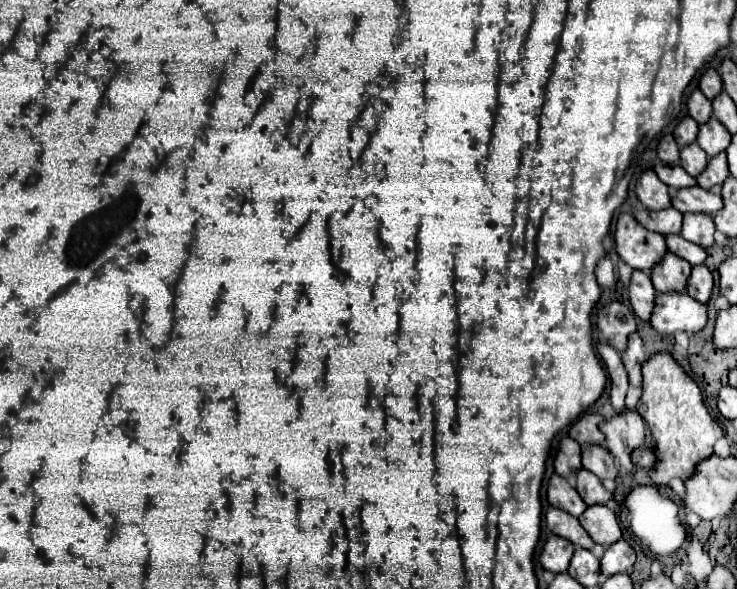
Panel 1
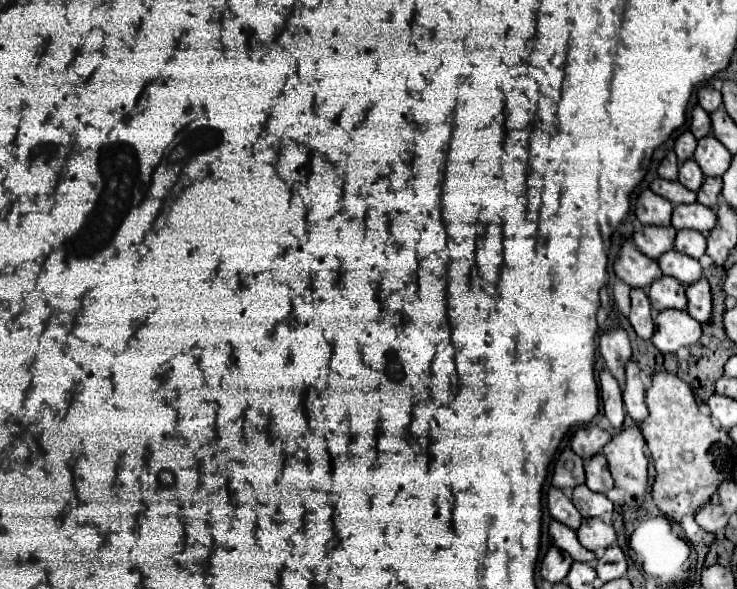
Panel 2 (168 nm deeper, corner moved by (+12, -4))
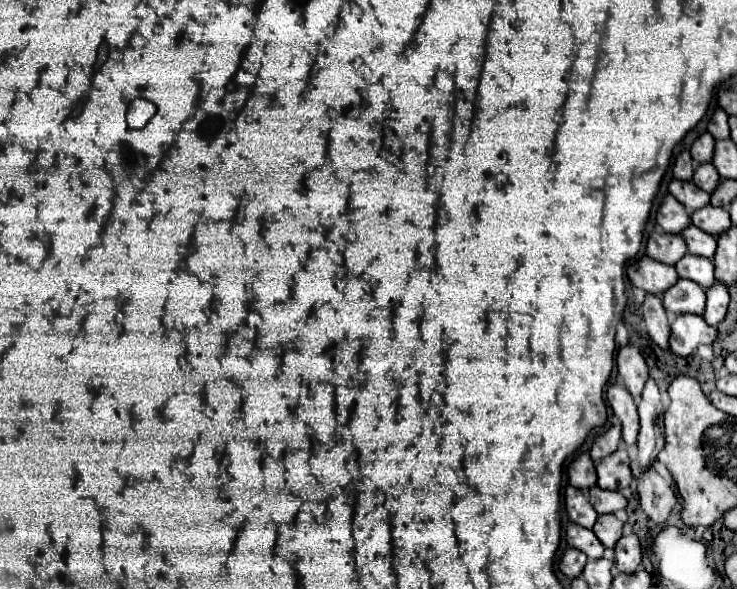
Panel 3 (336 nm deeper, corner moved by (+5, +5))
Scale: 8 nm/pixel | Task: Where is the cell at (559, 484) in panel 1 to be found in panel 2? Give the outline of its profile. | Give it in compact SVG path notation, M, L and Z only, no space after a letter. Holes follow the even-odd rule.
M550 488L548 490L548 510L550 510L550 514L552 514L552 518L554 520L558 520L558 522L562 522L562 524L566 524L566 526L570 526L570 528L578 528L580 526L580 522L582 522L582 516L580 516L580 512L574 508L574 504L562 494L562 490L560 488Z

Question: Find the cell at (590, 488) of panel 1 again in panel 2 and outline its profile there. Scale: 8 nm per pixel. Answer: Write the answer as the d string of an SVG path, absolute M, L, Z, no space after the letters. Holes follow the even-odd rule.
M580 484L574 488L574 494L572 494L572 502L574 506L578 508L578 512L584 516L584 518L594 518L594 516L602 516L606 512L612 512L612 502L604 496L604 494L598 494L598 492L592 492L586 484Z

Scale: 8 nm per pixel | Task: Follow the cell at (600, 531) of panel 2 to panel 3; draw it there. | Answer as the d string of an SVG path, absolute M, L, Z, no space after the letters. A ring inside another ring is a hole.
M599 515L593 527L593 533L605 547L615 547L615 543L621 537L621 529L623 529L623 523L615 515Z

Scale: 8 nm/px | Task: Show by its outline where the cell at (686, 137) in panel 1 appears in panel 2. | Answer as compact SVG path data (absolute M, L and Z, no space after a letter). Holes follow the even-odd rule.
M686 130L686 132L678 134L678 138L676 138L676 142L674 142L674 152L676 152L678 160L684 162L684 160L692 158L696 144L698 144L698 140L692 136L692 132Z

